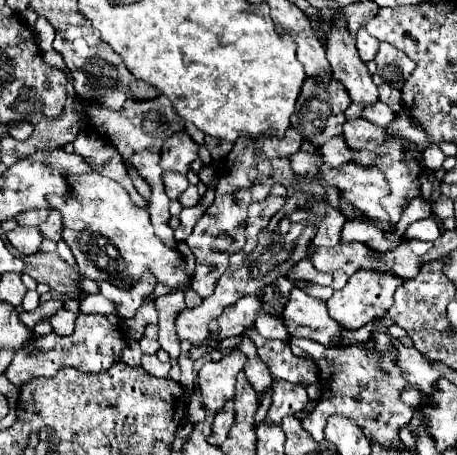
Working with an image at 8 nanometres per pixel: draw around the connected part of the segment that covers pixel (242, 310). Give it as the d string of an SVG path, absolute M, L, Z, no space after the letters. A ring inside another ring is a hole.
M260 293L240 297L234 305L224 309L222 317L216 317L210 323L210 337L214 341L222 341L226 337L242 335L246 327L254 325L254 319L258 317L260 307L262 307Z

